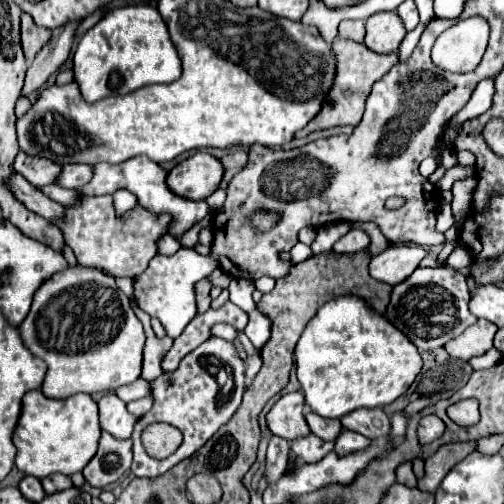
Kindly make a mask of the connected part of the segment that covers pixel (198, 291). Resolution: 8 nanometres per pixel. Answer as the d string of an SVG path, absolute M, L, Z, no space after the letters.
M201 280L195 284L195 300L197 300L197 312L207 312L211 304L211 284L209 280Z

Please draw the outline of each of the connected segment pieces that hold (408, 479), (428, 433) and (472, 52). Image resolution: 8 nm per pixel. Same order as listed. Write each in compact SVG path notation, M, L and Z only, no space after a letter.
M405 462L396 469L396 480L410 488L417 486L418 482L413 472L412 463L410 465L410 462Z
M435 415L423 416L417 426L417 438L419 444L429 444L437 438L441 438L445 431L445 424L441 418Z
M481 16L459 20L435 40L431 60L447 72L471 72L483 58L489 38L489 24Z

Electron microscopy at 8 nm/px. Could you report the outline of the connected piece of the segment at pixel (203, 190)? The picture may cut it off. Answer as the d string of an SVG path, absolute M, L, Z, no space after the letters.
M195 154L177 164L167 174L167 186L173 194L189 200L205 200L211 196L223 176L223 166L211 154Z

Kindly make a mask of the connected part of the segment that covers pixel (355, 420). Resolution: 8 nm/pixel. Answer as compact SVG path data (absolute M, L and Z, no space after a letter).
M383 408L355 410L355 412L341 418L341 426L367 436L369 440L389 434L389 418L383 412Z

